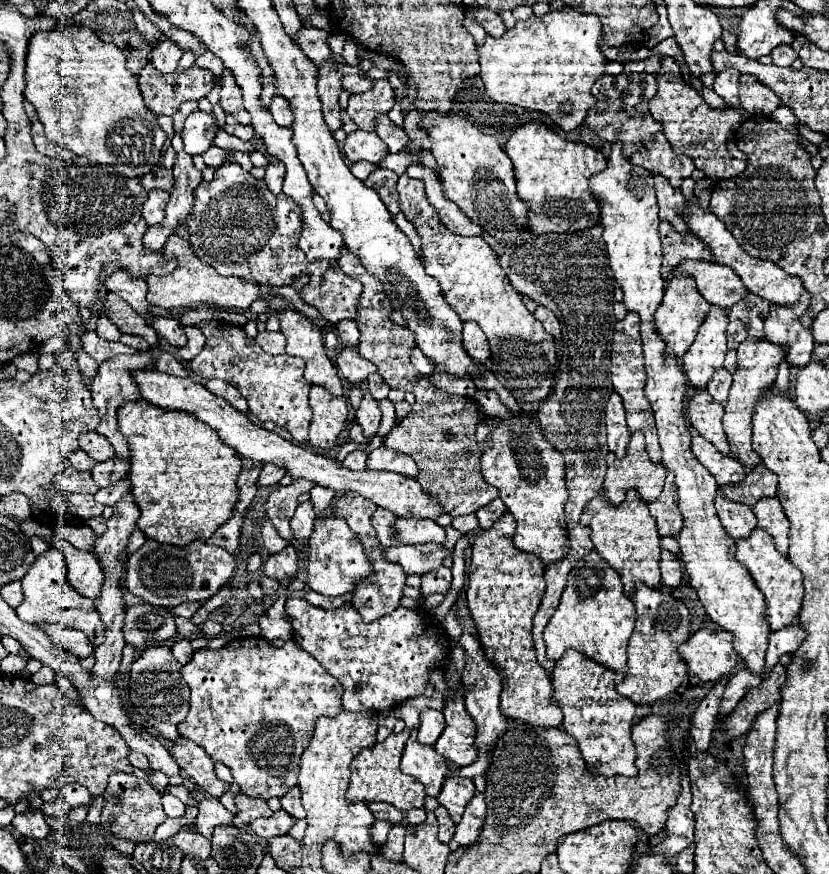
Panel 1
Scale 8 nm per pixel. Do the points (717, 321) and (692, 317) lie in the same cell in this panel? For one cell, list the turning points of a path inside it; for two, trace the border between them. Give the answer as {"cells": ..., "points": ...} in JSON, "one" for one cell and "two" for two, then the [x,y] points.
{"cells":"two","points":[[681,361],[683,355],[689,351],[691,345],[695,342],[695,337],[705,317],[708,317],[712,306]]}

